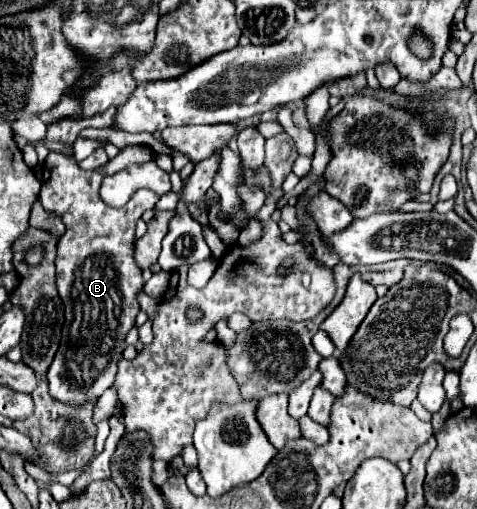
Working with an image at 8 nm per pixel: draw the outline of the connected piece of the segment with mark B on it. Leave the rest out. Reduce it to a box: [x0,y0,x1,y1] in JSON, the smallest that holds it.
[40,145,158,407]

